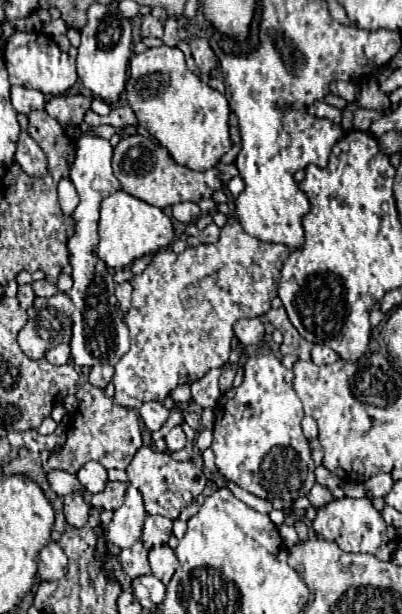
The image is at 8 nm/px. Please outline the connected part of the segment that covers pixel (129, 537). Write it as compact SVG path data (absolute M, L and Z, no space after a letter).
M128 486L124 504L114 510L114 518L104 532L106 540L118 548L130 548L142 536L144 518L146 510L142 496L134 486Z

